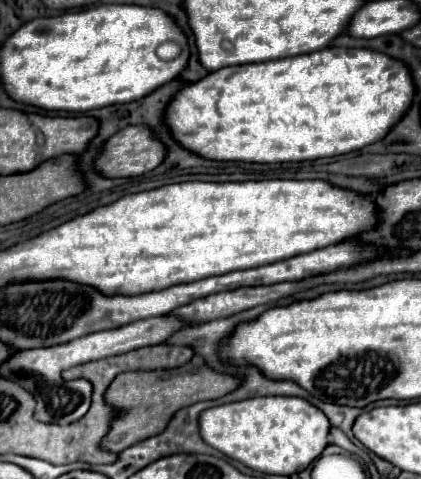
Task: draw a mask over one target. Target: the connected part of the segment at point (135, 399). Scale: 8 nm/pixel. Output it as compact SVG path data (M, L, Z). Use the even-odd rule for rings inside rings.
M192 357L192 361L188 361L178 369L120 373L104 393L104 401L116 413L106 437L102 439L102 449L110 453L120 453L128 445L134 445L138 441L144 441L146 437L162 433L162 429L168 425L168 421L178 409L190 407L198 401L218 399L224 393L234 391L236 387L238 387L236 377L210 371L200 357Z

